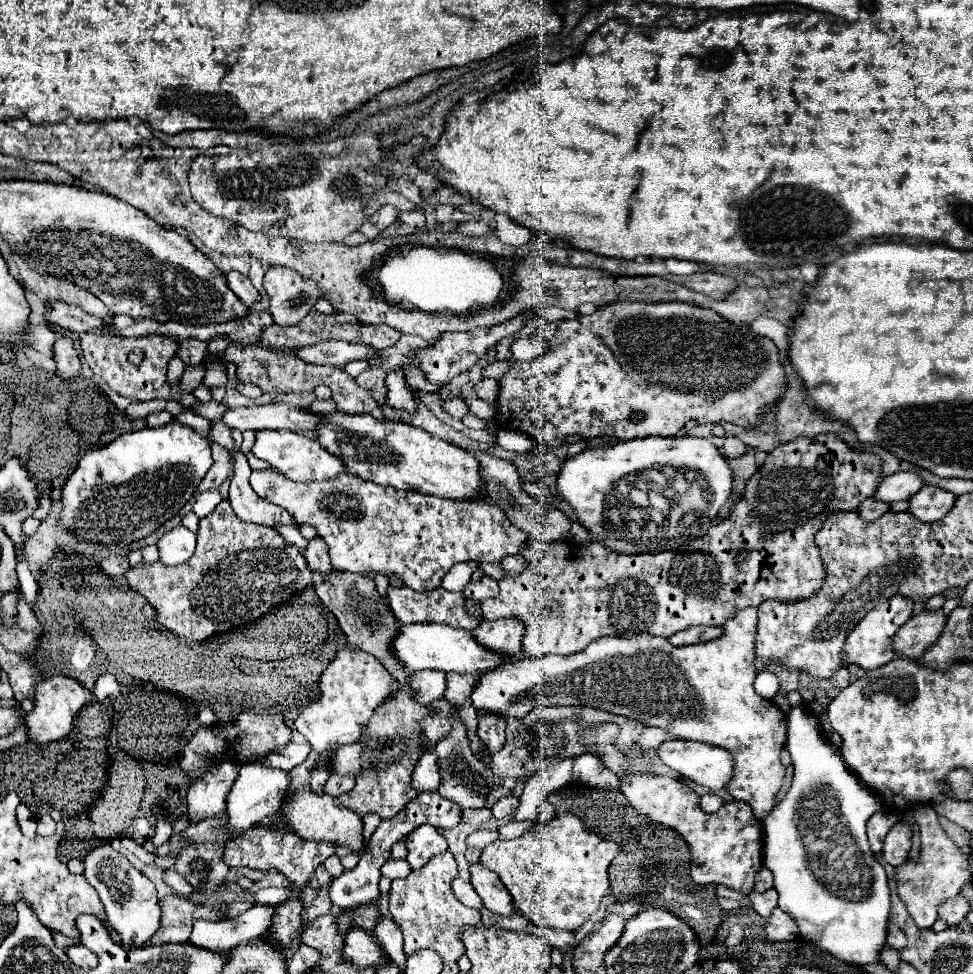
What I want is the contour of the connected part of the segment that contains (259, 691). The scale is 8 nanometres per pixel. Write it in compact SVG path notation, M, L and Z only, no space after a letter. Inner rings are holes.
M55 558L53 562L49 562L49 570L47 570L47 576L41 580L41 590L39 590L39 598L37 598L37 604L35 604L35 616L39 618L39 622L43 624L43 640L41 640L41 648L37 650L37 656L35 656L35 664L39 666L43 678L45 676L55 676L55 674L63 674L63 676L69 676L69 678L75 678L77 682L81 682L83 686L87 688L93 688L97 676L105 674L105 672L113 672L117 676L117 680L149 680L157 686L165 686L165 690L169 692L183 692L183 696L189 696L189 698L195 698L195 702L201 706L209 706L215 714L217 714L217 720L231 720L237 716L237 712L285 712L285 710L301 710L305 708L307 704L311 704L317 696L319 696L319 690L317 690L317 676L323 672L323 668L333 660L333 654L345 646L345 634L343 630L339 628L335 616L327 610L327 606L321 604L315 588L307 588L303 590L299 596L295 596L291 602L283 604L281 608L273 612L267 612L265 616L261 616L259 622L253 622L245 628L235 628L235 630L229 630L225 634L217 634L217 636L209 636L209 640L203 640L201 644L197 642L191 642L191 640L185 640L185 638L179 638L179 636L173 636L173 632L161 628L157 624L157 614L153 612L153 606L147 604L147 600L139 594L139 592L133 592L125 580L111 580L101 568L93 566L89 560L81 560L81 558ZM65 568L67 572L65 574L59 574L59 570Z

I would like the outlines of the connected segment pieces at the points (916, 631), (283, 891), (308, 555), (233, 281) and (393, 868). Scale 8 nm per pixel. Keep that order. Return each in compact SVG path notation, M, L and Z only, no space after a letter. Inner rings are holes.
M923 610L921 614L913 616L897 630L897 634L893 638L895 654L901 658L919 660L923 656L925 648L929 648L939 638L945 622L947 622L947 618L945 618L943 610L937 610L937 612Z
M265 888L265 890L259 890L259 892L255 892L255 904L277 905L287 896L287 892L289 892L289 888Z
M315 538L309 542L309 548L303 552L309 568L313 572L321 572L321 576L333 572L335 568L331 566L331 560L329 560L329 554L327 554L327 544L321 540L321 538Z
M231 270L231 272L225 274L225 280L227 280L227 286L235 292L235 296L241 298L245 304L253 304L259 298L257 290L253 288L251 280L245 274Z
M387 860L387 864L381 866L381 874L395 880L395 878L405 878L411 872L409 864L405 860Z

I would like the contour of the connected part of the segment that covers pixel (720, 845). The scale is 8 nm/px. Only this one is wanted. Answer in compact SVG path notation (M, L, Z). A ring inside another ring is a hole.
M669 776L621 778L621 792L631 806L655 824L679 832L691 850L691 878L697 884L723 884L741 894L755 886L755 874L763 868L763 828L743 800L731 800L719 812L701 812L699 796L681 780Z

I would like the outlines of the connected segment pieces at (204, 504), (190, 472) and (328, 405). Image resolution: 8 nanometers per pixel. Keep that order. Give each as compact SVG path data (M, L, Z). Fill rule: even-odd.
M217 490L203 492L203 494L199 494L199 498L197 498L195 504L193 504L193 512L195 512L199 518L203 518L203 516L209 514L209 512L215 508L215 504L221 502L221 500L223 500L223 498L221 498L221 494L219 494Z
M169 422L161 428L143 428L137 432L129 432L113 440L103 448L95 448L83 454L75 472L67 478L61 488L61 516L59 526L65 526L69 532L79 536L85 542L97 542L103 546L109 544L127 544L151 536L159 526L171 520L193 496L197 484L203 480L207 470L211 468L211 448L209 442L199 436L189 426L179 422Z
M332 398L322 401L316 400L308 407L306 407L306 409L311 413L321 415L325 415L331 412L337 412L336 404Z

